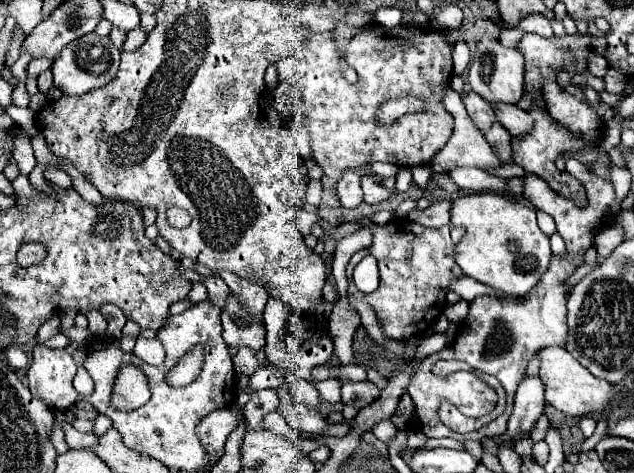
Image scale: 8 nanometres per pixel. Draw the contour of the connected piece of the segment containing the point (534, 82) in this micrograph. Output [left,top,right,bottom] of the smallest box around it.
[512,32,604,206]

